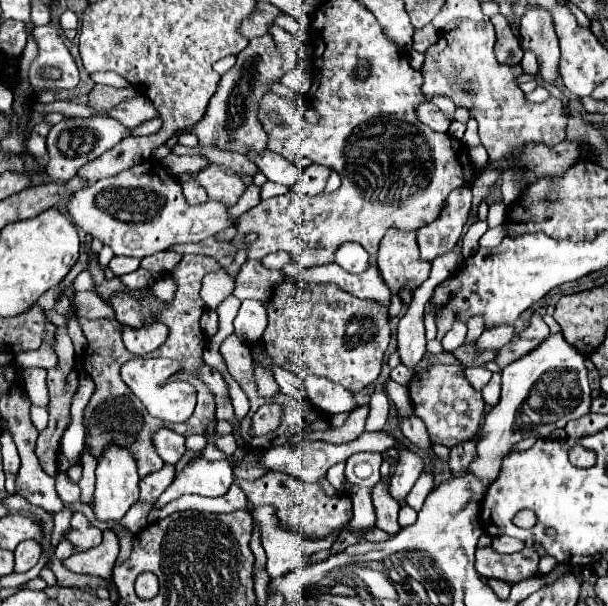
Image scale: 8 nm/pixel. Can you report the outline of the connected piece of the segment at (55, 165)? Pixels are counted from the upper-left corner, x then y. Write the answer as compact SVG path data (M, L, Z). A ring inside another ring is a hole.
M89 117L89 119L77 119L77 121L63 119L61 123L53 125L47 135L47 155L49 155L47 173L49 177L53 181L69 181L79 171L81 165L99 157L101 153L111 149L115 143L119 143L127 135L129 131L125 129L125 125L121 125L117 119L111 119L111 117Z

